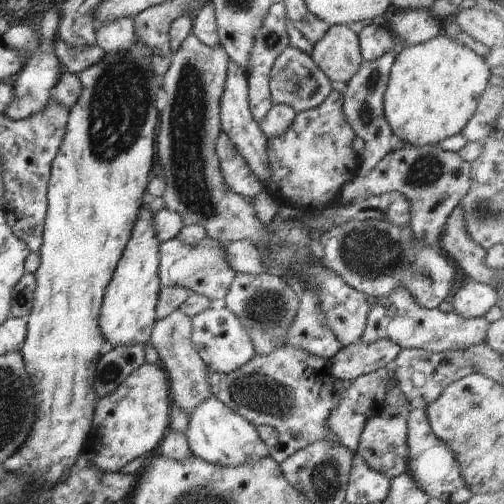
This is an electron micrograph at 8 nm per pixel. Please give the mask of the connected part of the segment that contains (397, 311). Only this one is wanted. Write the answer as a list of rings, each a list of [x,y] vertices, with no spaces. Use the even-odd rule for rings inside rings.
[[[398,287],[394,294],[382,297],[374,302],[369,310],[366,328],[361,341],[373,343],[380,339],[390,339],[397,342],[401,349],[422,349],[431,353],[459,351],[485,342],[489,322],[484,317],[464,318],[454,311],[442,313],[439,310],[429,310],[420,306],[411,294]]]

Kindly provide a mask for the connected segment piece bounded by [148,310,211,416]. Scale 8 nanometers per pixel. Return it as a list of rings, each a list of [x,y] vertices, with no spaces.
[[[178,310],[161,321],[156,321],[148,342],[158,352],[160,360],[163,360],[163,369],[169,380],[172,405],[186,412],[188,416],[202,401],[211,397],[211,386],[207,377],[209,368],[195,351],[191,341],[191,332],[191,318]]]

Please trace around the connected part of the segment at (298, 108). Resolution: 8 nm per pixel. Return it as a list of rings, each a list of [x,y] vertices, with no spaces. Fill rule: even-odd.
[[[290,45],[278,55],[271,68],[270,80],[271,97],[276,105],[286,105],[298,113],[320,106],[330,92],[331,80],[318,68],[311,55]]]

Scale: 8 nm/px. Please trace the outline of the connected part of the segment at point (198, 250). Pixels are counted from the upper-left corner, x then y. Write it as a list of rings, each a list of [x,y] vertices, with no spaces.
[[[208,236],[204,237],[201,241],[200,244],[194,245],[191,247],[190,245],[184,244],[178,237],[174,237],[173,239],[164,241],[161,244],[160,250],[159,250],[159,279],[161,282],[162,286],[167,286],[167,287],[173,287],[174,285],[179,286],[179,287],[184,287],[187,288],[188,290],[191,290],[193,293],[205,296],[207,299],[212,300],[220,300],[220,298],[225,298],[226,294],[228,294],[230,285],[232,284],[232,281],[235,279],[235,276],[238,273],[228,264],[227,258],[226,258],[226,253],[224,250],[224,245],[219,244],[218,241],[215,241],[212,238],[208,238]]]

